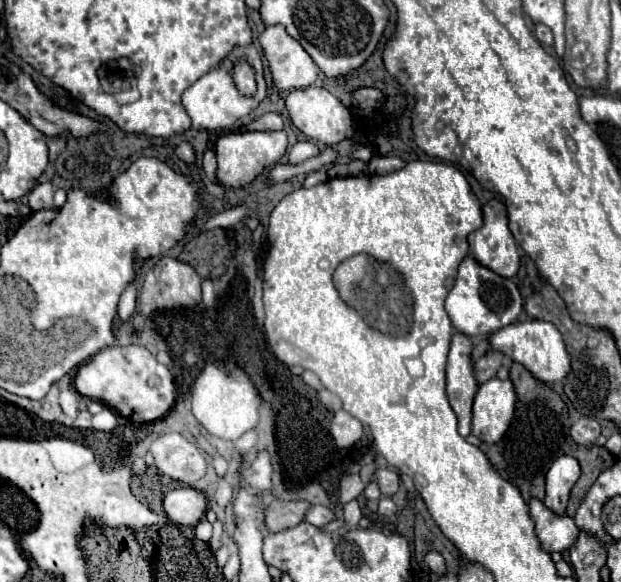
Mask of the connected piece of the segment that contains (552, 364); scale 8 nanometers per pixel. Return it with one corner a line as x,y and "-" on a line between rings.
527,320
527,322
513,322
507,328
501,328
489,336
489,352
501,352
503,356
511,358
525,366
537,380
551,384
559,382
569,374
569,354
565,350
565,342
551,322
543,320

